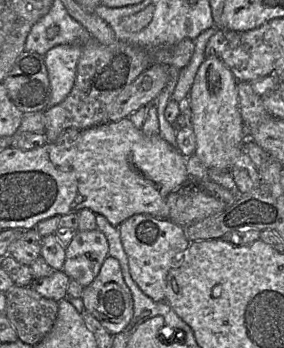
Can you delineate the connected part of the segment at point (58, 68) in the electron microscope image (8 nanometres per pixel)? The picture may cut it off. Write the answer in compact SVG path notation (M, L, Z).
M80 44L57 45L44 55L51 90L48 107L61 103L73 88L81 48Z

